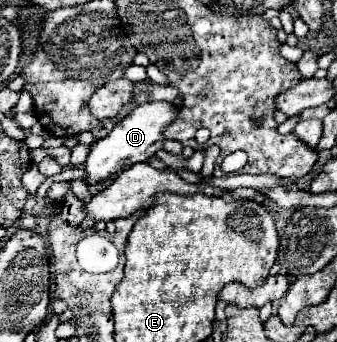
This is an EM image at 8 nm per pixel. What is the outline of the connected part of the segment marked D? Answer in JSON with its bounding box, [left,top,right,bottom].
[85,102,181,184]

